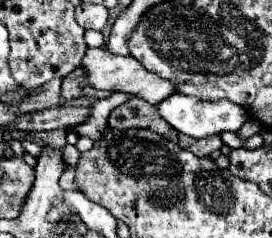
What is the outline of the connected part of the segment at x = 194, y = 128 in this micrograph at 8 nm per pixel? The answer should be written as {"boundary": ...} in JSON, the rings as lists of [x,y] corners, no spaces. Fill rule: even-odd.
{"boundary":[[[173,93],[167,99],[163,99],[157,105],[159,115],[179,133],[185,133],[189,137],[201,139],[201,137],[209,137],[209,135],[219,135],[223,131],[237,131],[245,121],[247,121],[247,111],[243,107],[235,107],[235,103],[229,101],[217,101],[217,103],[205,103],[199,99],[193,99],[189,95],[181,95],[181,93]]]}

